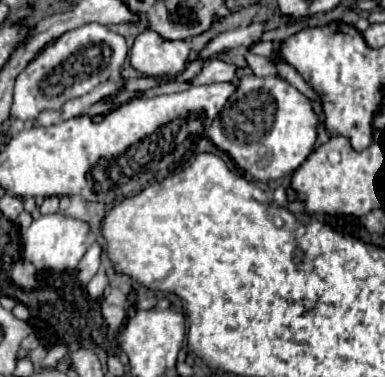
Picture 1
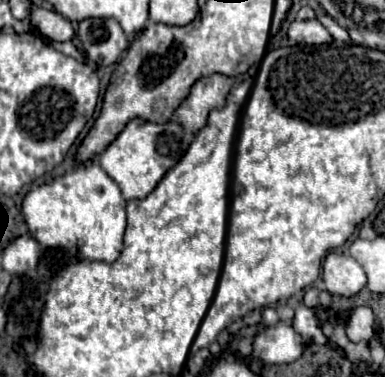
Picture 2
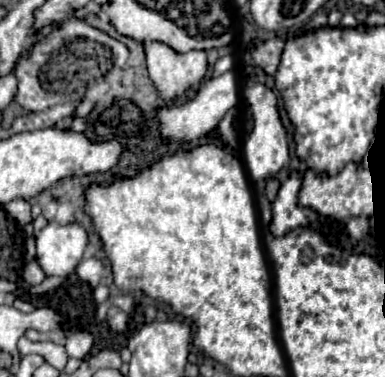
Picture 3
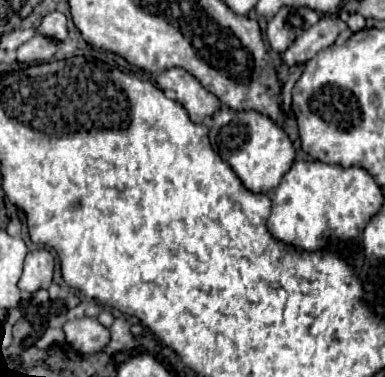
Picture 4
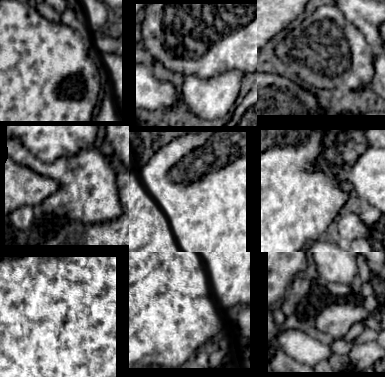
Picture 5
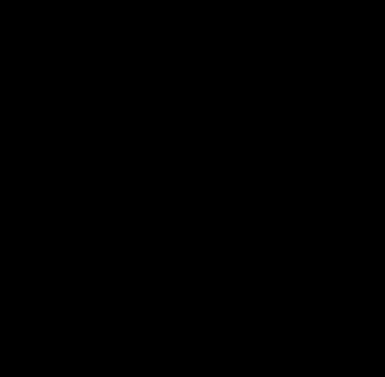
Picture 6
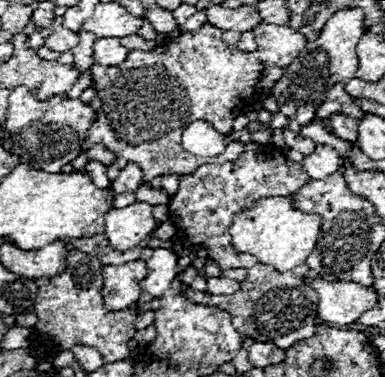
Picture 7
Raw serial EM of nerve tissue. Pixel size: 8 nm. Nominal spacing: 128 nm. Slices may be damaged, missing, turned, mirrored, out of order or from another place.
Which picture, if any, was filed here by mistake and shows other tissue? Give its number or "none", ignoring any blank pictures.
7

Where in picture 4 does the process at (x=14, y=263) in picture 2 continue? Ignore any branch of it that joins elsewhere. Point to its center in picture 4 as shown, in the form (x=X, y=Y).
(x=382, y=240)

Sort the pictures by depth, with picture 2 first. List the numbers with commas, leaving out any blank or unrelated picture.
2, 4, 5, 3, 1

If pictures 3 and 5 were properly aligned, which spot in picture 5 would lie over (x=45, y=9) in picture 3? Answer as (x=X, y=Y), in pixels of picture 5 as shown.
(x=343, y=0)

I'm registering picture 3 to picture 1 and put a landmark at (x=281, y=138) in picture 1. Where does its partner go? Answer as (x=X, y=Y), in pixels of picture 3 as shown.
(x=265, y=140)

